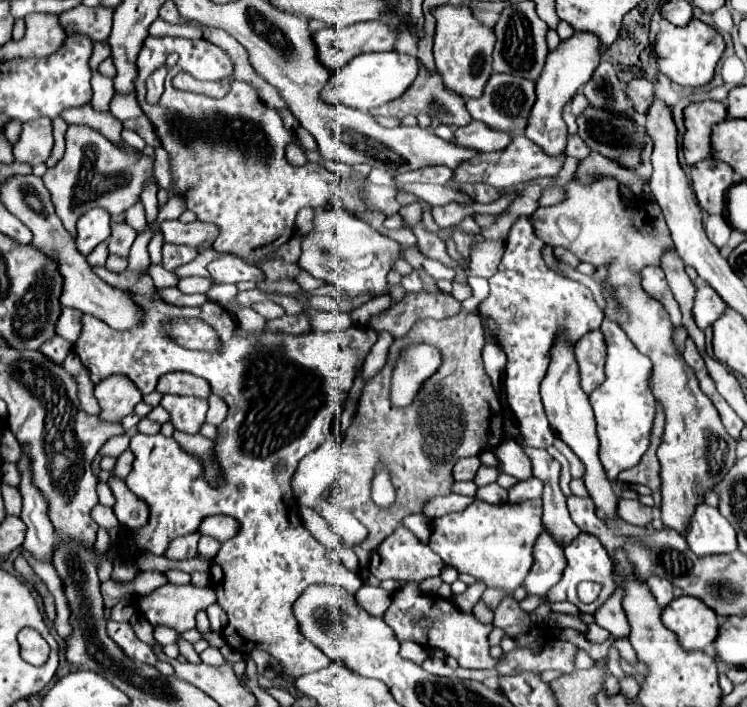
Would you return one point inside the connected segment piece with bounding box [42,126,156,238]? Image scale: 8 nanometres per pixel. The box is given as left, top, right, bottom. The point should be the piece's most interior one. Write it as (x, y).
(94, 172)

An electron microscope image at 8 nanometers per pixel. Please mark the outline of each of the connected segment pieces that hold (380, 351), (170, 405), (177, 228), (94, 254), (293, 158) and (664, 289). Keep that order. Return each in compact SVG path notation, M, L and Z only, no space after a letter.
M380 332L376 344L370 348L366 360L364 360L364 380L372 378L384 364L386 356L388 356L388 348L394 342L394 336L390 332Z
M166 394L160 404L170 412L170 422L174 424L176 430L186 434L200 432L208 410L208 402L204 398Z
M166 220L160 225L164 232L164 241L178 245L188 245L197 248L200 245L212 247L216 240L216 226L208 226L206 222L182 224L180 220Z
M102 242L98 248L94 248L94 250L90 252L88 264L90 264L92 268L98 268L98 266L104 266L106 258L108 258L108 248L106 248L106 242Z
M296 144L286 146L286 160L288 160L290 164L294 164L294 166L300 166L300 164L308 162L306 156L304 156L304 152L302 152L302 148L298 148Z
M644 266L642 268L642 288L652 298L656 298L656 300L660 300L664 304L664 308L668 310L670 320L674 322L674 326L682 326L678 302L674 300L672 292L668 288L668 282L666 282L666 276L664 276L662 268L658 268L658 266Z

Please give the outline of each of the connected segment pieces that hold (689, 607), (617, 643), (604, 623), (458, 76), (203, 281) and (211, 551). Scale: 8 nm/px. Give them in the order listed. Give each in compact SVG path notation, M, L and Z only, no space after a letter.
M680 596L680 598L674 598L664 610L662 610L662 622L666 628L670 628L680 644L686 648L686 650L706 650L714 644L716 636L718 636L718 626L720 626L720 620L718 620L718 614L706 606L700 598L694 598L694 596Z
M628 637L615 639L612 646L618 650L621 658L625 659L629 664L635 665L636 663L638 663L636 653Z
M612 568L612 580L616 584L616 590L612 594L612 598L608 598L598 610L596 610L596 624L606 628L614 638L618 636L628 636L630 634L630 624L626 618L626 612L622 608L622 598L624 598L624 590L622 590L622 578L616 574L616 570Z
M444 4L432 10L432 16L436 18L434 60L438 72L444 78L444 86L464 98L478 98L492 74L492 50L496 42L494 30L476 20L470 6Z
M188 276L188 278L180 278L178 288L186 294L194 294L194 292L202 292L206 294L210 288L212 280L210 278L202 278L202 276Z
M200 536L200 540L198 540L198 552L202 554L202 556L210 556L210 558L214 558L216 554L218 554L218 550L220 550L220 542L216 540L216 538L212 538L212 536Z

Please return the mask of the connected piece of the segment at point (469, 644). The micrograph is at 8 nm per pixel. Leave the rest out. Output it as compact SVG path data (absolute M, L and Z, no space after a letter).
M406 582L402 590L398 590L392 598L392 606L384 614L384 622L396 632L398 640L410 640L422 646L430 648L440 648L448 656L456 658L462 668L496 668L500 658L490 656L490 644L488 644L488 634L494 628L492 624L482 624L476 622L474 614L460 612L450 600L444 598L432 598L424 596L418 590L416 582Z

